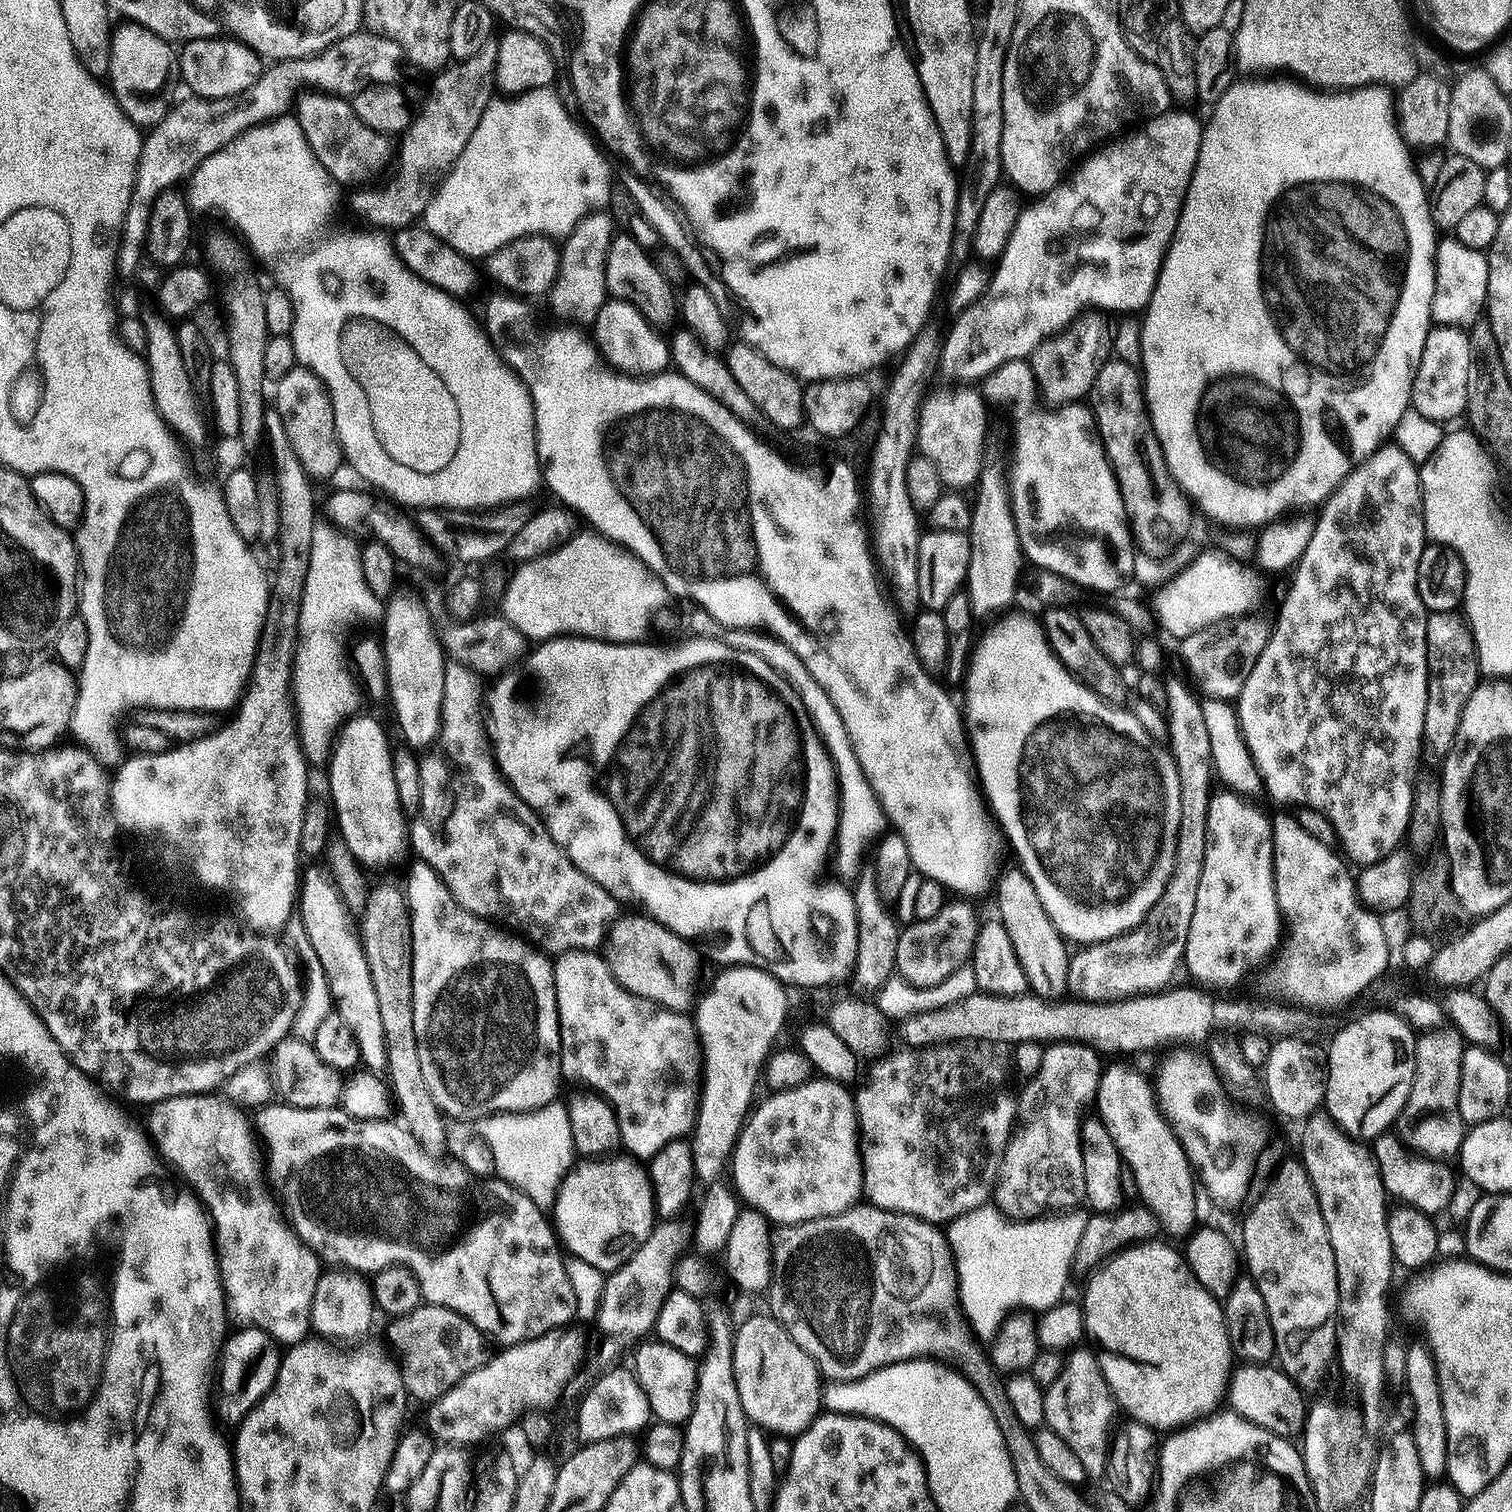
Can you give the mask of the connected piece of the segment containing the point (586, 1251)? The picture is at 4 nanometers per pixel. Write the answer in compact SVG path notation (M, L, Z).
M616 1155L581 1159L581 1164L577 1163L561 1181L554 1205L554 1213L556 1212L554 1224L563 1247L567 1251L569 1248L577 1261L584 1261L604 1274L611 1274L622 1267L638 1250L640 1244L646 1242L647 1236L658 1220L649 1169L631 1155Z

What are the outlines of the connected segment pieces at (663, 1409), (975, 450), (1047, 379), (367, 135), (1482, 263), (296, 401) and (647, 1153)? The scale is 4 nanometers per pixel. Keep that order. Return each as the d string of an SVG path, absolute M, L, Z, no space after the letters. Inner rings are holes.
M656 1338L649 1339L640 1346L641 1348L636 1352L634 1371L636 1380L642 1386L648 1404L652 1408L652 1416L659 1422L683 1425L691 1418L696 1401L697 1361L693 1357L682 1354L682 1350Z
M952 387L956 388L944 388L933 396L932 393L925 395L920 405L916 443L919 455L934 462L941 485L952 490L965 490L971 489L985 471L984 435L988 432L988 412L984 409L985 397L972 389L975 387Z
M1064 330L1055 338L1042 341L1032 351L1030 357L1039 395L1045 401L1048 399L1049 405L1052 406L1083 401L1091 393L1094 382L1100 373L1100 366L1106 360L1106 356L1099 352L1100 344L1111 345L1113 340L1112 332L1085 342L1077 332Z
M306 92L297 101L297 110L296 119L306 134L307 142L338 184L362 177L371 164L379 162L380 154L388 154L391 150L393 153L393 145L391 148L387 141L389 139L367 127L345 97L325 92Z
M1454 238L1441 239L1436 246L1436 285L1432 299L1432 318L1445 328L1471 329L1481 319L1488 303L1488 258L1484 252L1470 250Z
M295 366L282 379L275 381L274 388L276 412L280 415L279 427L286 434L294 454L298 454L298 464L316 482L334 475L340 468L342 442L336 433L332 399L322 378L309 368Z
M652 1012L648 1028L616 1028L616 1032L608 1032L608 1040L604 1040L604 1052L608 1052L608 1056L588 1052L588 1056L592 1056L592 1060L588 1060L588 1056L576 1056L572 1048L600 1048L600 1044L560 1044L560 1071L565 1077L580 1076L584 1085L615 1108L620 1139L633 1157L654 1157L671 1140L687 1137L693 1131L702 1091L702 1043L691 1015L677 1012L675 1016L656 1016L656 1012Z

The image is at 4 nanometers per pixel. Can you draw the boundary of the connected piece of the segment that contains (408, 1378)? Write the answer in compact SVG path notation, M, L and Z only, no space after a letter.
M421 1303L421 1308L413 1307L404 1315L397 1315L396 1329L392 1332L392 1338L396 1342L400 1356L399 1363L402 1365L405 1389L413 1401L431 1400L436 1402L449 1389L455 1386L460 1379L466 1378L472 1371L478 1370L485 1364L484 1343L486 1337L479 1332L473 1321L467 1315L455 1312L449 1308L443 1308L440 1304Z

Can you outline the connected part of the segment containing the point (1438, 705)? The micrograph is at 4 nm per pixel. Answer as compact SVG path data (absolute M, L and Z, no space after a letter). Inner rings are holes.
M1459 611L1429 612L1425 624L1428 647L1428 697L1422 740L1427 749L1429 746L1432 751L1438 752L1438 755L1444 756L1453 751L1462 710L1470 694L1476 689L1478 677L1481 675L1480 661L1476 658L1472 628Z

